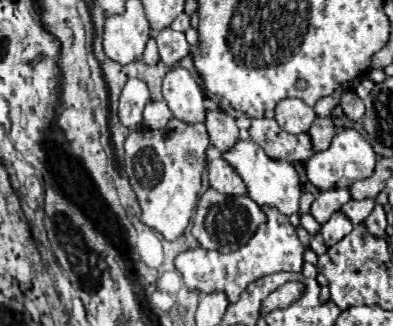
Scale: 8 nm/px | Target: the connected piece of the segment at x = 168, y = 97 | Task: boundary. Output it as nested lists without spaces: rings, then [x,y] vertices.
[[[174,66],[162,82],[162,96],[168,108],[172,110],[174,118],[186,122],[186,124],[196,124],[204,122],[206,118],[206,108],[204,108],[204,94],[202,88],[196,84],[192,74],[182,68]]]

